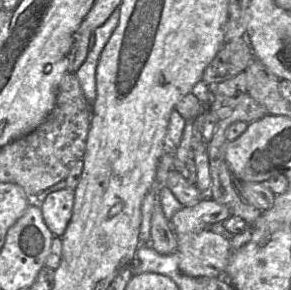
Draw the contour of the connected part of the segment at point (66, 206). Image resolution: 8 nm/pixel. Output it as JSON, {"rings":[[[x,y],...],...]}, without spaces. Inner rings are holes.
{"rings":[[[62,189],[50,193],[40,209],[46,226],[54,236],[62,237],[72,218],[74,191]]]}

